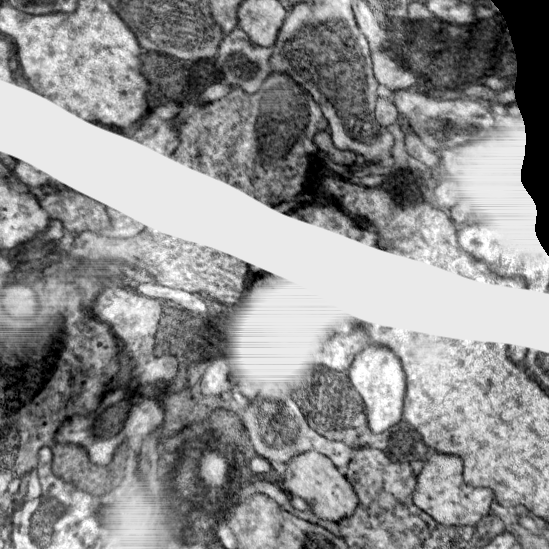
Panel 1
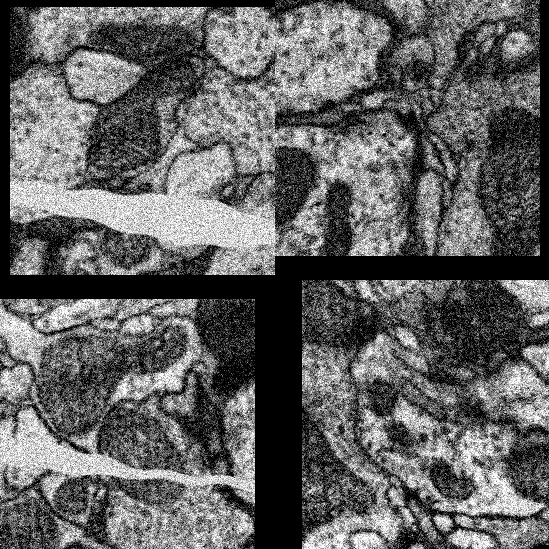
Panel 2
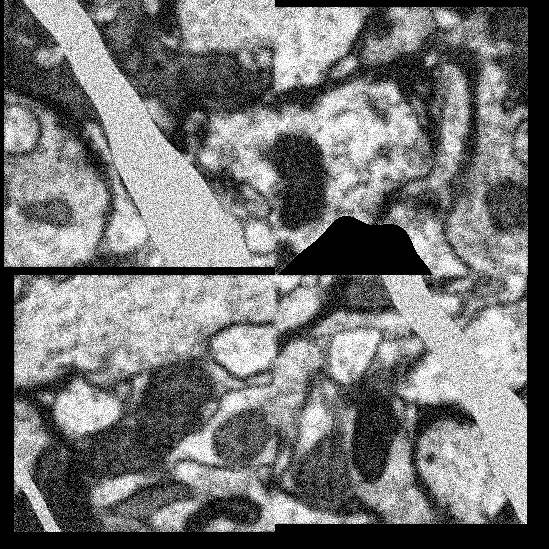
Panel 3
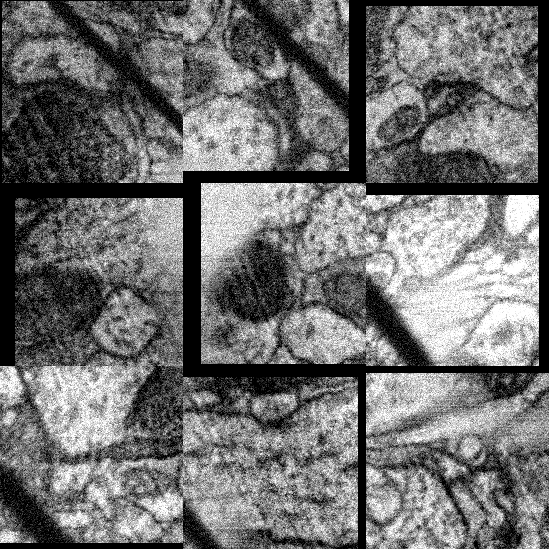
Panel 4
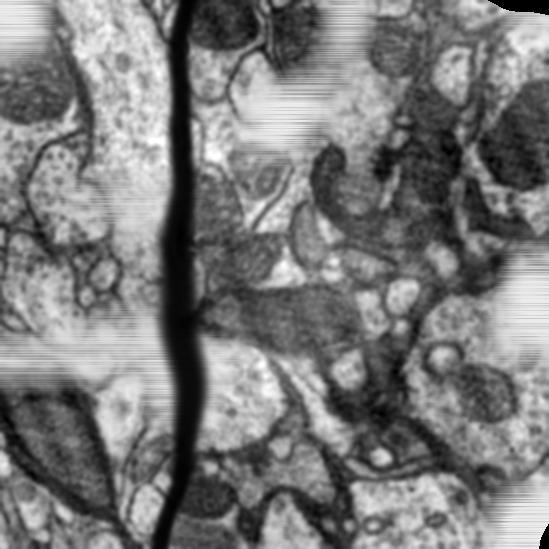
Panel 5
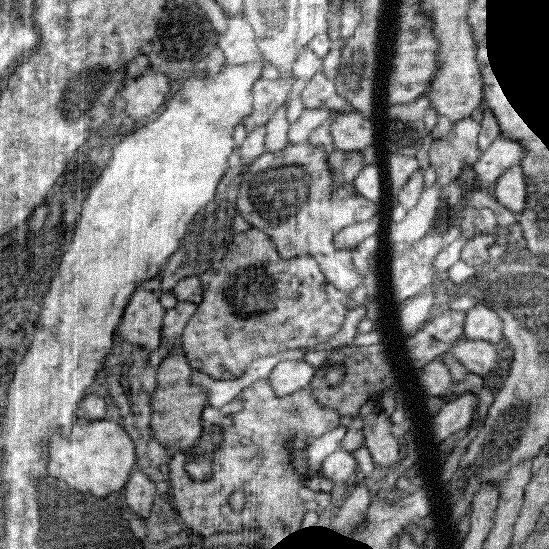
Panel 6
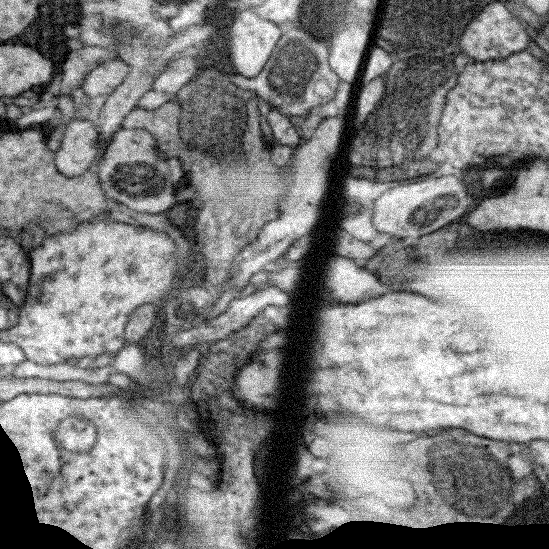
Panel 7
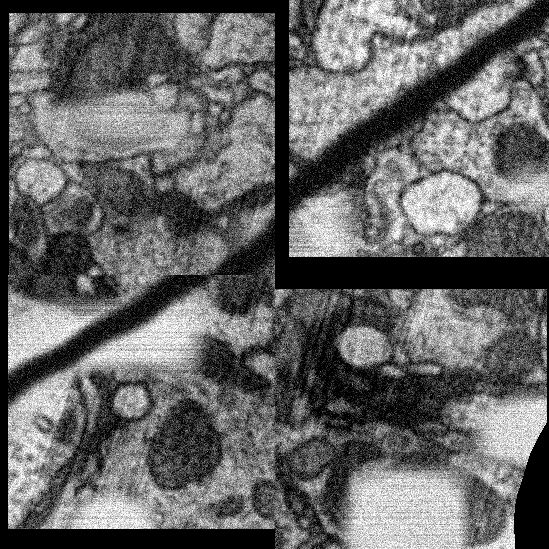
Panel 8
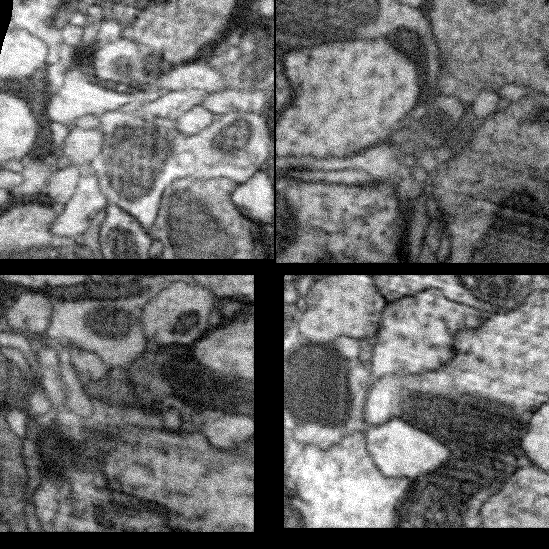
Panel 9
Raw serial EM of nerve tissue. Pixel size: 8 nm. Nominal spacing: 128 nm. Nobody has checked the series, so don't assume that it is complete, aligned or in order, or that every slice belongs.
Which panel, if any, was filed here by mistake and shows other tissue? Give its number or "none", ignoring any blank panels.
6

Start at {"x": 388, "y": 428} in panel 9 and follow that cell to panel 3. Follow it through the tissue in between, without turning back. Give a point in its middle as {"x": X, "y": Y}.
{"x": 246, "y": 350}

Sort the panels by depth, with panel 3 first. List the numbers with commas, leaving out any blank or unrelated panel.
3, 5, 8, 1, 2, 9, 4, 7

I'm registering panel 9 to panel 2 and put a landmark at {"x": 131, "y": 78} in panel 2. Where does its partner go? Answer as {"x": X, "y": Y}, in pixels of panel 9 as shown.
{"x": 443, "y": 462}

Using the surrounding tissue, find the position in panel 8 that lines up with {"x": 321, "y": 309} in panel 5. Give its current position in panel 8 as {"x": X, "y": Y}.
{"x": 235, "y": 286}

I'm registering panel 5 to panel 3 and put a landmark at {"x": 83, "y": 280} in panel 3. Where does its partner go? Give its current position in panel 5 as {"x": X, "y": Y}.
{"x": 144, "y": 303}

